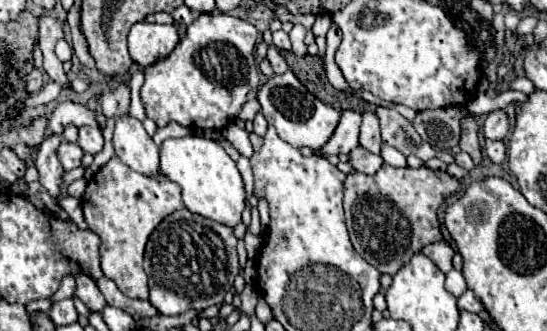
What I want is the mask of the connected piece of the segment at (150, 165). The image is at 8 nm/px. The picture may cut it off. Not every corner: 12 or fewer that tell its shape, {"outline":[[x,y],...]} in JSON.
{"outline":[[120,116],[112,146],[132,170],[154,176],[158,146],[140,120]]}

